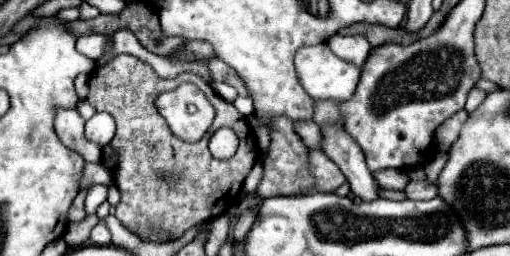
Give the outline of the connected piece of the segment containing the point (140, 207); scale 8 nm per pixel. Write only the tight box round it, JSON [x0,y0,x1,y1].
[88,54,258,236]

